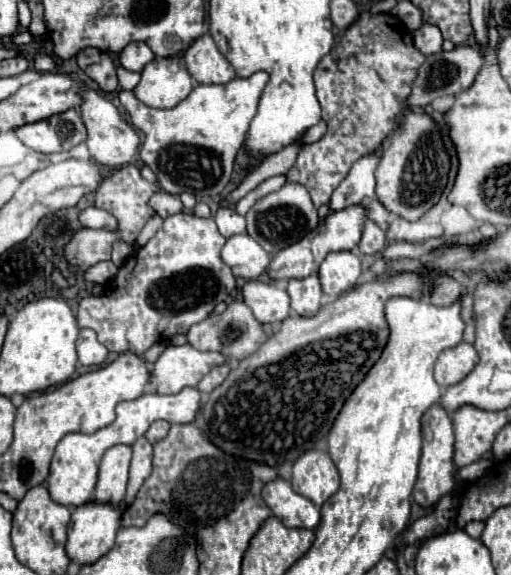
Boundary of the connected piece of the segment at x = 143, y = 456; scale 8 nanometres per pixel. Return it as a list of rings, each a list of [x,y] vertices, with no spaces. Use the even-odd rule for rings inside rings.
[[[139,438],[131,446],[131,450],[133,450],[133,460],[129,468],[129,484],[127,484],[127,496],[123,500],[123,506],[133,504],[135,494],[139,492],[145,478],[151,474],[151,462],[153,462],[153,446],[145,438]]]

